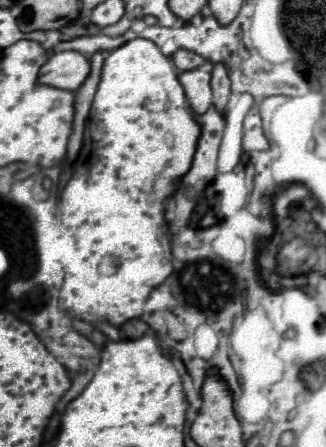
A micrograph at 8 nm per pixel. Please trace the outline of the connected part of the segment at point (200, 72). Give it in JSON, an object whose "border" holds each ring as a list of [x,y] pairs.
{"border":[[[195,68],[195,70],[187,70],[187,72],[179,74],[179,82],[189,100],[189,108],[195,114],[203,114],[211,106],[209,78],[211,78],[209,68]]]}

